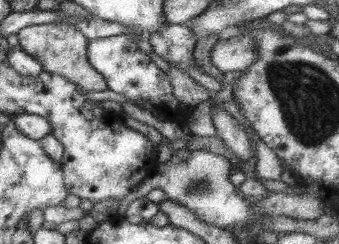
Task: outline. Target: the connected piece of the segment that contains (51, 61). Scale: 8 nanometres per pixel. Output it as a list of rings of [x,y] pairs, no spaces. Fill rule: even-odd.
[[[68,22],[45,23],[23,27],[17,34],[20,49],[40,62],[43,69],[63,75],[64,78],[81,87],[84,91],[104,91],[107,81],[88,61],[89,40],[82,32]]]

